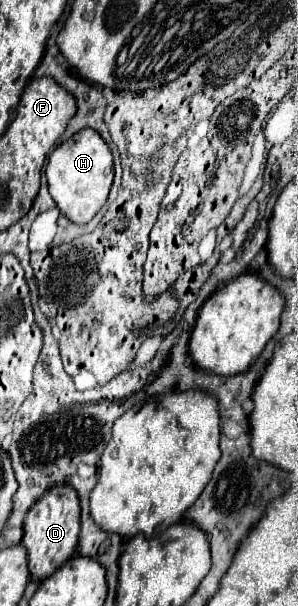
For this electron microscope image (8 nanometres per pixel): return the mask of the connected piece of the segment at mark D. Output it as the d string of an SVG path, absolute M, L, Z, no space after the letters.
M70 484L50 488L24 518L24 538L22 544L28 550L28 568L32 578L44 580L56 568L60 568L76 550L80 532L80 504L78 494Z

